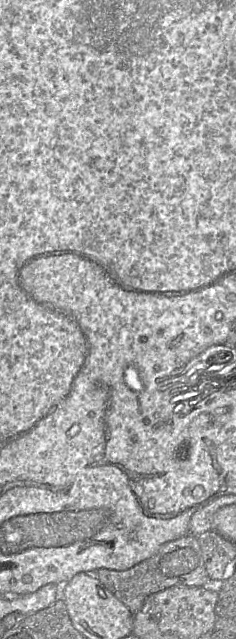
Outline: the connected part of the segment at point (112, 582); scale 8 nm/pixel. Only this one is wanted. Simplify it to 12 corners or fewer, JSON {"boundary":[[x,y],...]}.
{"boundary":[[198,537],[97,578],[133,616],[151,594],[211,585]]}

